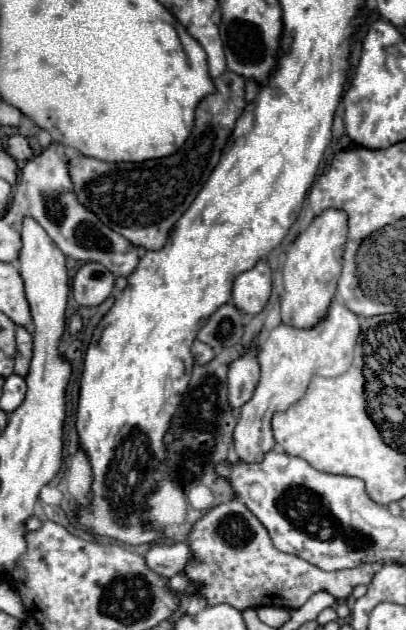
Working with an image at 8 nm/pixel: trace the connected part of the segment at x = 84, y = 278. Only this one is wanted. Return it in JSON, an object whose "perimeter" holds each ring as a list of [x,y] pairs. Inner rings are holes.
{"perimeter":[[[89,262],[83,264],[73,278],[73,296],[79,306],[99,306],[107,300],[115,286],[115,274],[103,264]]]}

